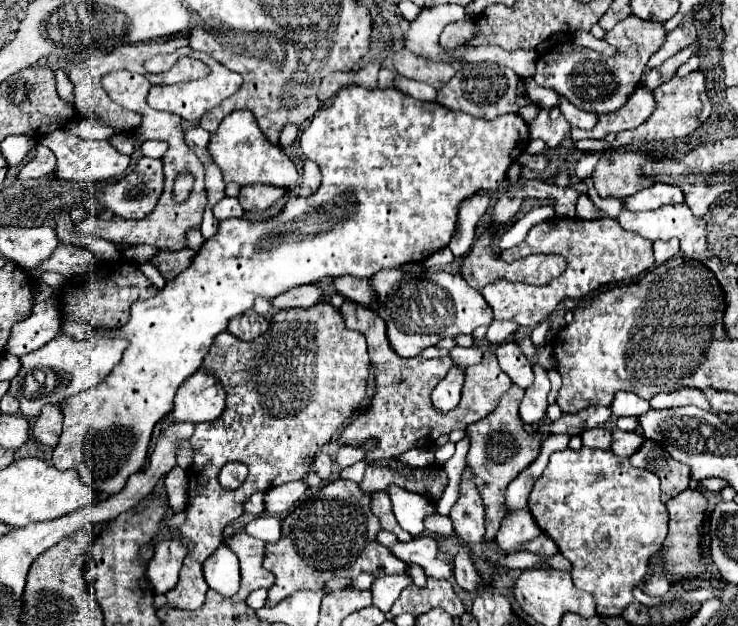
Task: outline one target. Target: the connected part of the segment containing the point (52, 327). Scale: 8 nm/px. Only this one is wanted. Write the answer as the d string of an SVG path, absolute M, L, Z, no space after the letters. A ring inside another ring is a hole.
M55 299L37 303L29 319L19 321L11 327L5 353L23 357L49 343L49 339L53 339L59 333L59 329L61 329L61 319L59 319L59 305L55 303Z

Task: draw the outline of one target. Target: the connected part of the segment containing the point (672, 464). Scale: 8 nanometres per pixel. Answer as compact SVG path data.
M645 441L641 449L629 457L633 467L643 467L653 471L661 479L661 501L667 503L671 497L681 493L689 487L689 467L683 463L673 461L669 455L665 455L665 449L657 445L655 441Z

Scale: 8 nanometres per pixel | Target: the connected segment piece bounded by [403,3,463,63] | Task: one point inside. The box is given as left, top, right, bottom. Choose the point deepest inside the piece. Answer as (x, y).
(422, 38)

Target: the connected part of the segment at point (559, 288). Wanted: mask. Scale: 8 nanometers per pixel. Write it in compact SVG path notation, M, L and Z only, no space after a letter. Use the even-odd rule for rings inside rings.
M609 217L599 219L599 221L579 221L579 219L545 221L531 228L523 239L523 243L501 251L501 259L511 263L515 259L521 259L533 253L559 253L565 257L567 267L557 279L553 279L545 287L499 281L495 285L487 285L485 289L481 289L485 301L493 309L495 319L511 319L523 327L535 327L541 319L545 319L555 309L555 303L559 303L561 299L565 297L581 299L589 291L601 285L629 281L649 271L655 263L653 241L637 233L625 231L617 221Z

